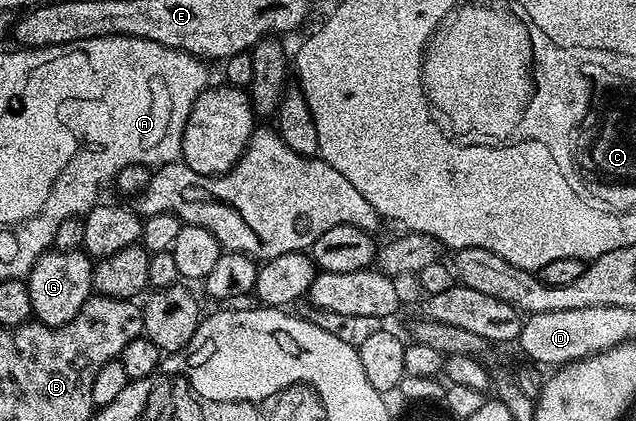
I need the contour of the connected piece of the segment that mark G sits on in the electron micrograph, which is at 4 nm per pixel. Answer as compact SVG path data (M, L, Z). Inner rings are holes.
M83 250L43 252L41 258L37 258L37 262L31 267L30 274L25 277L34 319L50 328L60 328L73 322L73 318L77 318L81 306L85 306L85 302L93 294L92 267L92 258Z

